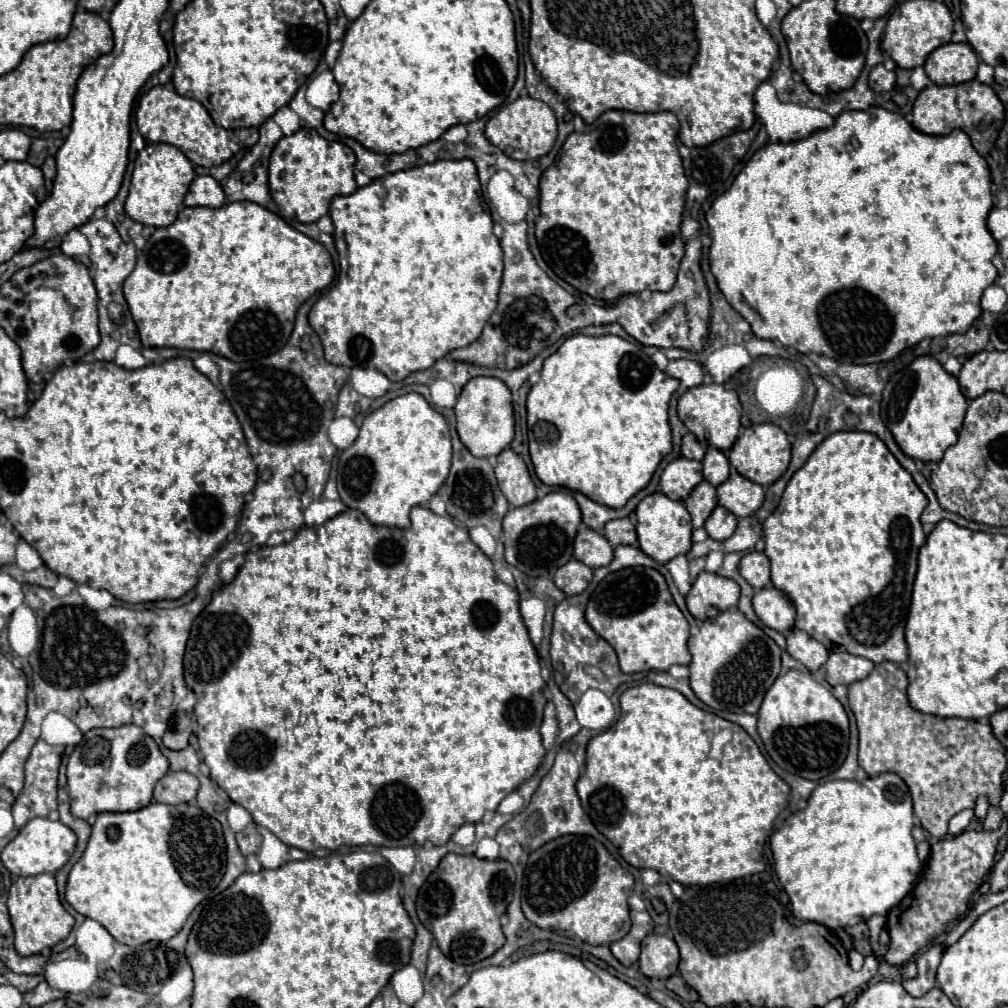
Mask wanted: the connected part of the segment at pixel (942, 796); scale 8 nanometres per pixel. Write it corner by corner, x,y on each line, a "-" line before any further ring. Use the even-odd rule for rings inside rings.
882,662
874,666
868,678
852,682
848,686
850,708
856,716
860,732
858,762
868,772
868,776
878,776
880,772
896,772
910,788
914,800
914,814
920,818
922,828
926,828
934,838
944,838
948,820
960,810
974,808
980,796
986,796
990,800
990,806
1000,804
1004,790
1002,774
1006,772
1006,754
1002,744
992,736
986,724
962,718
936,718
912,710
906,698
906,686
906,672
894,662

